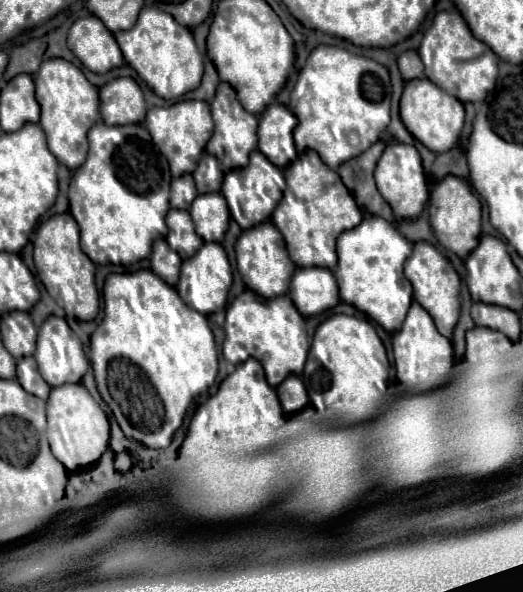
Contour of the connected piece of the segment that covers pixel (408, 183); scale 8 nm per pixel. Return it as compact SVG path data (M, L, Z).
M398 141L388 143L382 157L378 159L374 179L376 179L376 187L378 187L380 195L390 203L394 215L398 215L402 219L416 219L422 213L424 203L428 199L428 187L426 187L420 153L416 151L414 145L404 145Z

